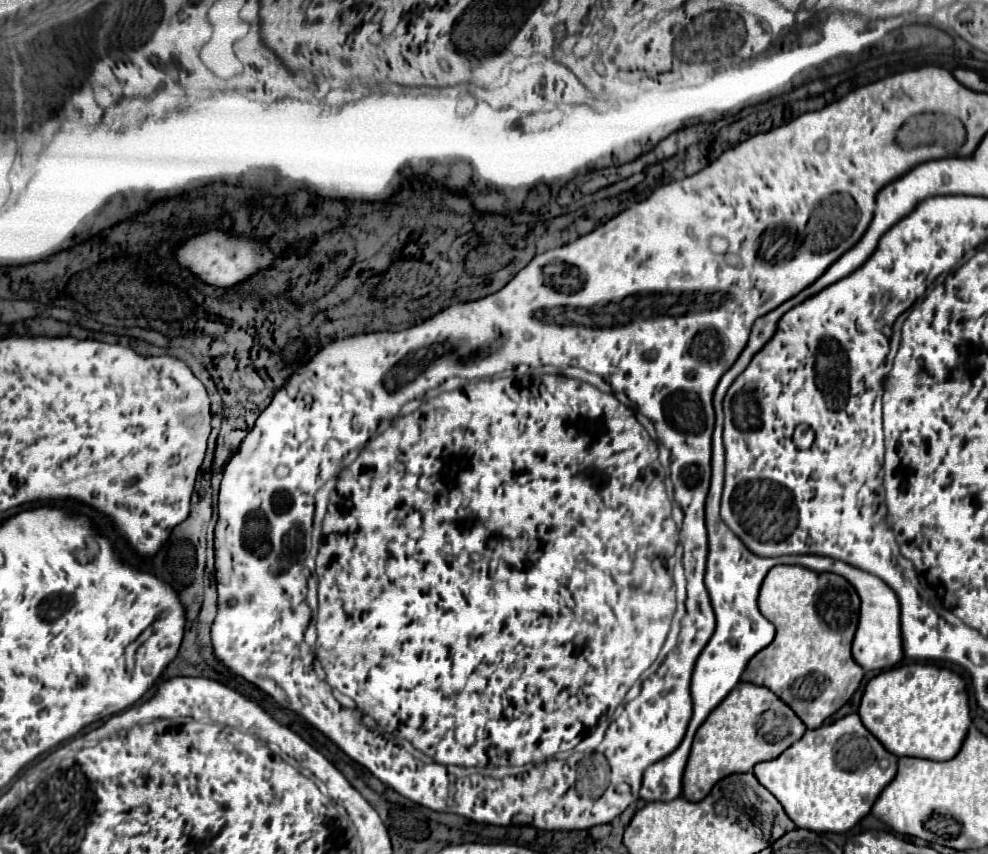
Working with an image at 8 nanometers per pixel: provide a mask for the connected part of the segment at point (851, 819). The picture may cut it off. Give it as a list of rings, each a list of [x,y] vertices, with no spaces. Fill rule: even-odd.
[[[852,713],[830,725],[806,731],[804,737],[786,749],[780,757],[758,763],[754,767],[754,775],[782,803],[784,811],[796,823],[796,827],[816,833],[844,833],[870,813],[876,797],[894,779],[896,763],[898,757],[882,747],[882,743],[862,725],[858,713]],[[842,735],[868,735],[868,741],[872,743],[872,761],[868,767],[838,767],[834,745]],[[884,759],[888,765],[882,765]]]

